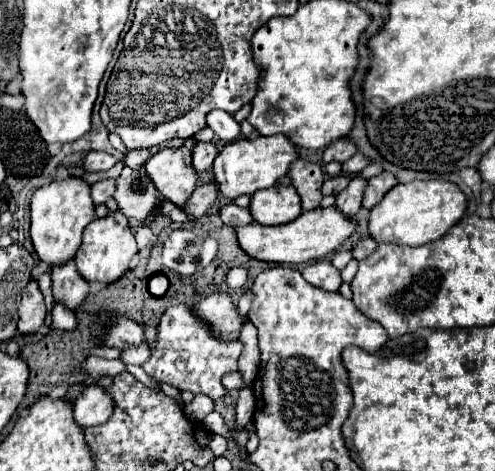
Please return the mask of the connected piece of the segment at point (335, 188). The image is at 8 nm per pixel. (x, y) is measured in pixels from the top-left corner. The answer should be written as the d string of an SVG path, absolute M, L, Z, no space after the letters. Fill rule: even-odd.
M341 174L341 176L327 178L325 184L323 184L323 194L339 194L351 182L351 178L353 176L349 176L349 174Z

